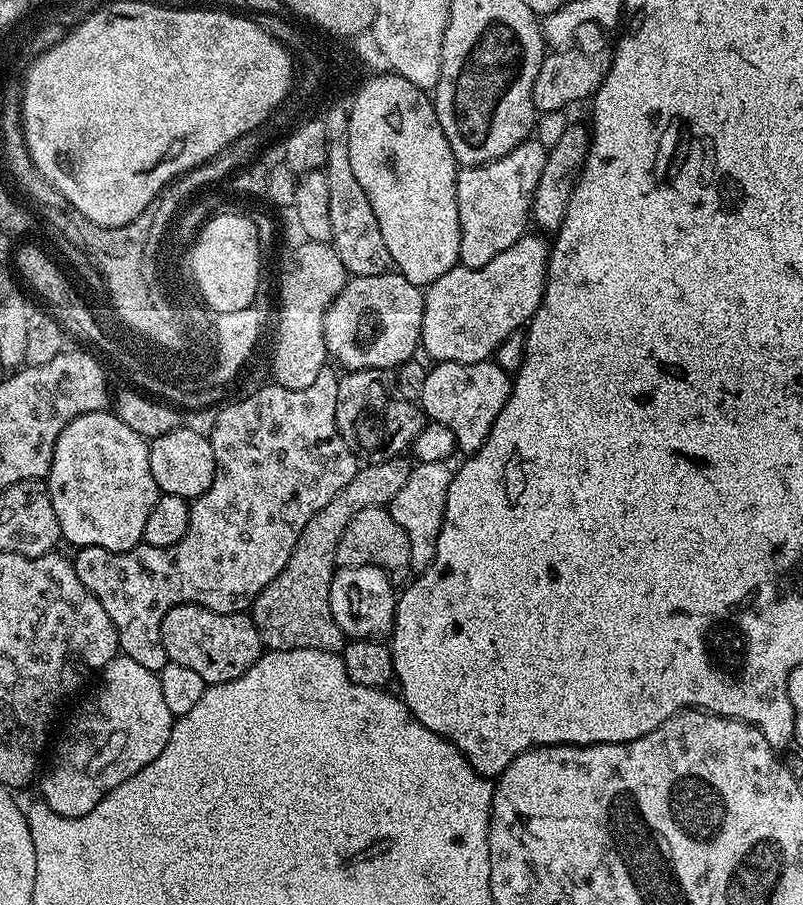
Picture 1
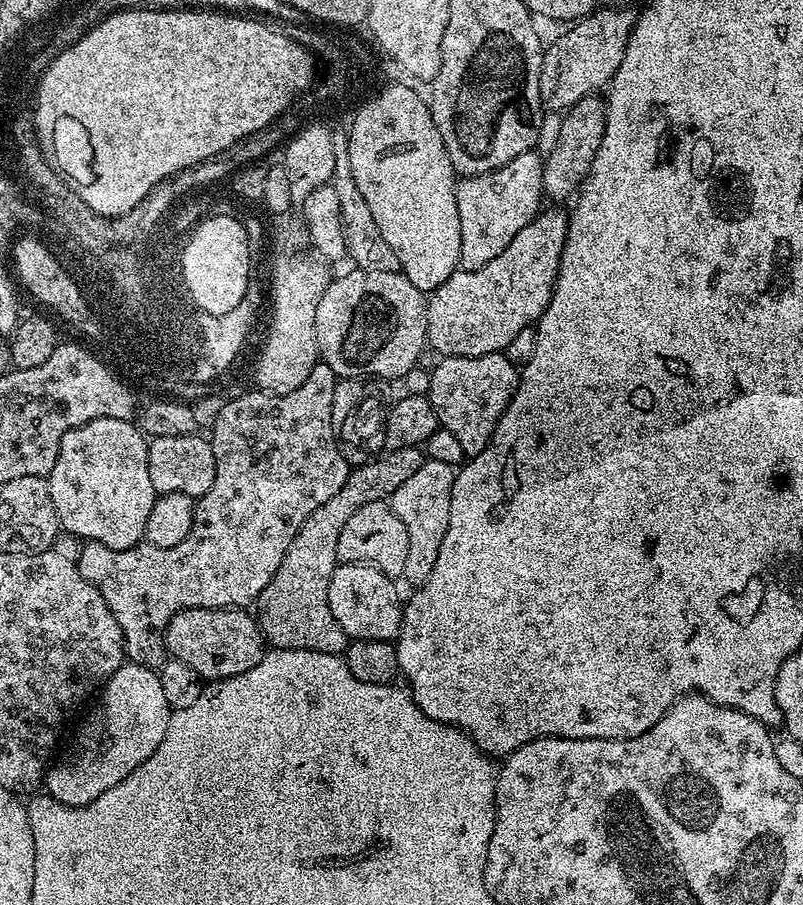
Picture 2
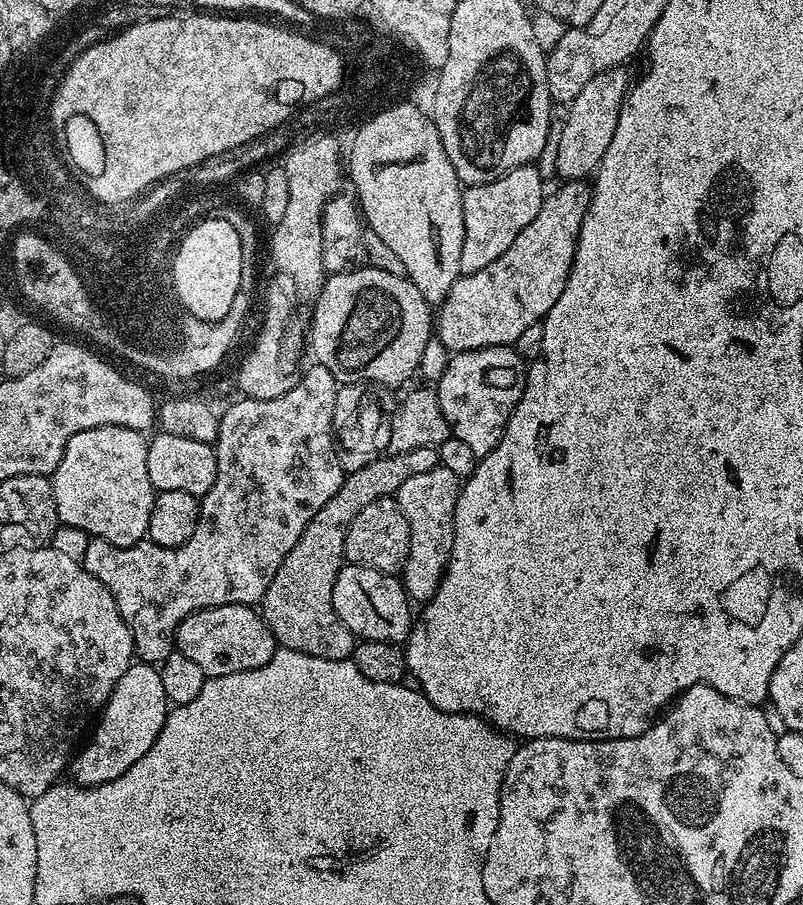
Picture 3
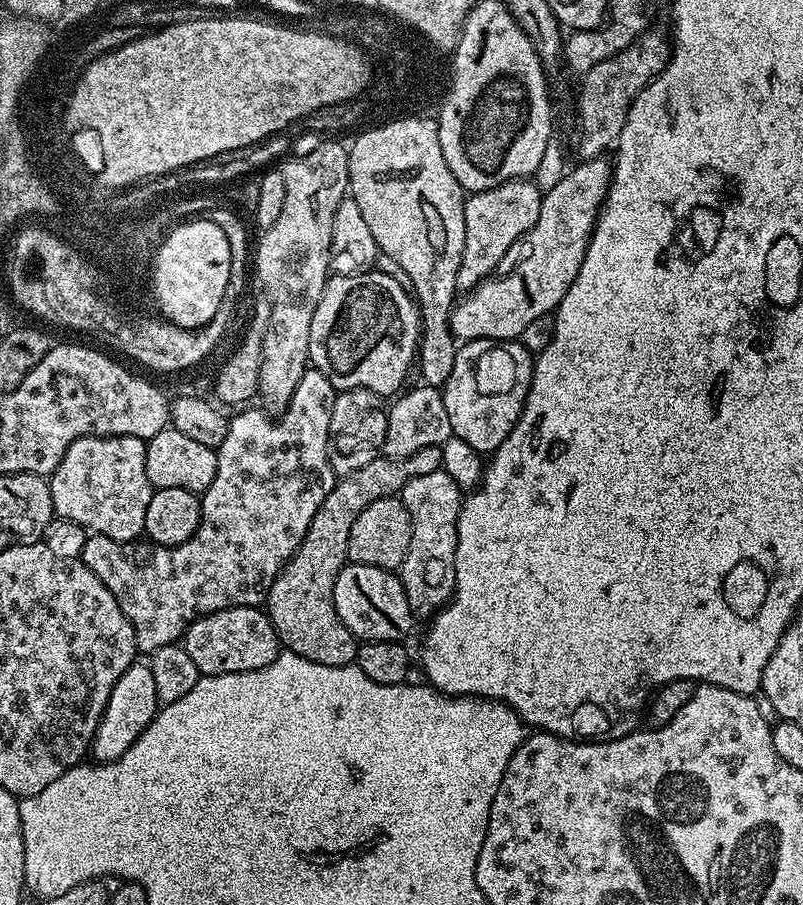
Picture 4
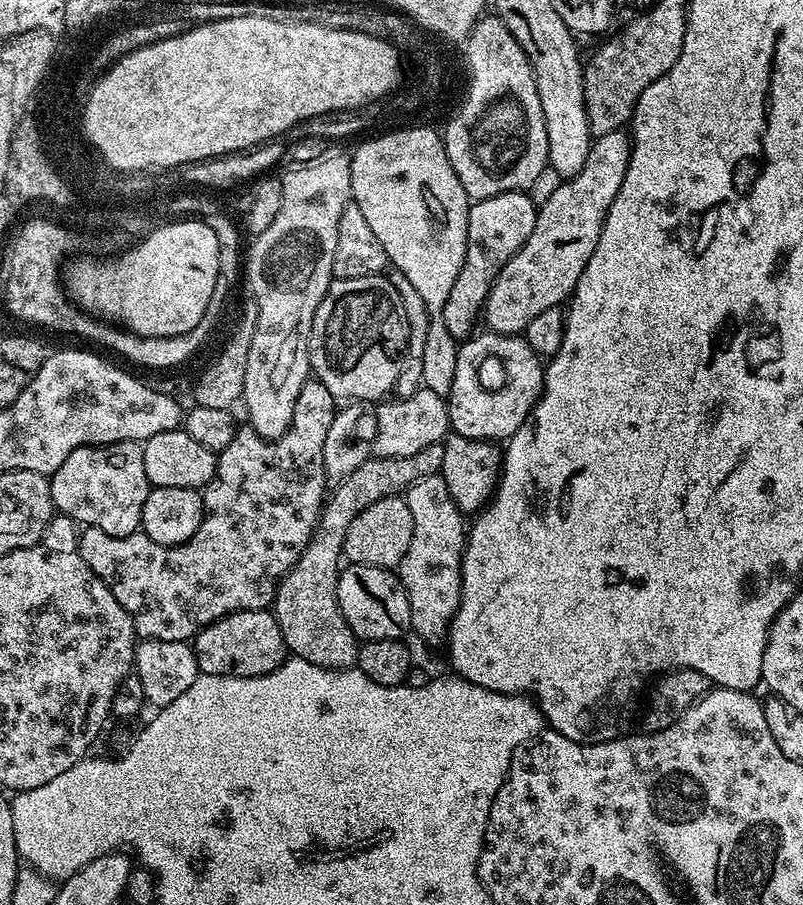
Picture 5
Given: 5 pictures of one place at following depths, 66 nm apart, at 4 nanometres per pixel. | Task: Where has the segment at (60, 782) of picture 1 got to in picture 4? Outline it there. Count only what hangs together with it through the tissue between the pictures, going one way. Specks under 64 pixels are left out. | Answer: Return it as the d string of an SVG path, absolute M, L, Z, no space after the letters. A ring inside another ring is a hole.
M137 662L128 667L126 674L118 678L106 702L106 710L100 719L94 741L95 759L100 762L116 760L122 758L122 754L126 751L133 751L143 737L146 726L150 726L150 722L156 717L160 703L151 667L143 662Z

